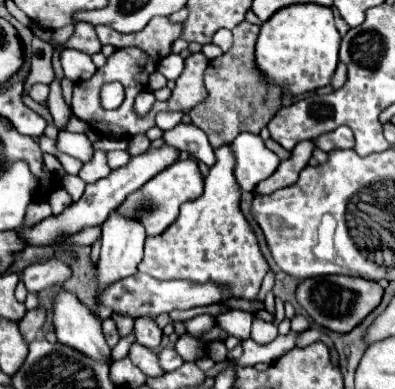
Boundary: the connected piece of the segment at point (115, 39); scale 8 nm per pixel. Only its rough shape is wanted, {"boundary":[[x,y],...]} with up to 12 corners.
{"boundary":[[154,18],[142,32],[120,34],[96,26],[102,44],[136,46],[150,60],[168,56],[172,20]]}

